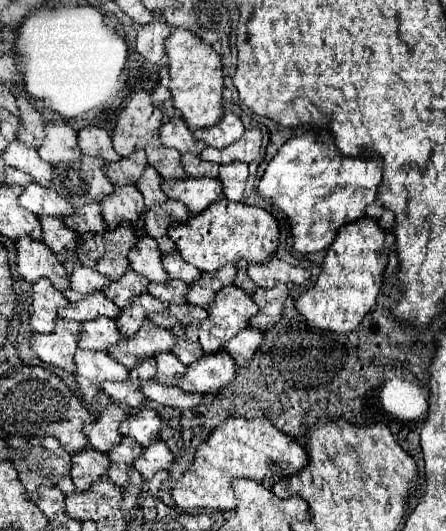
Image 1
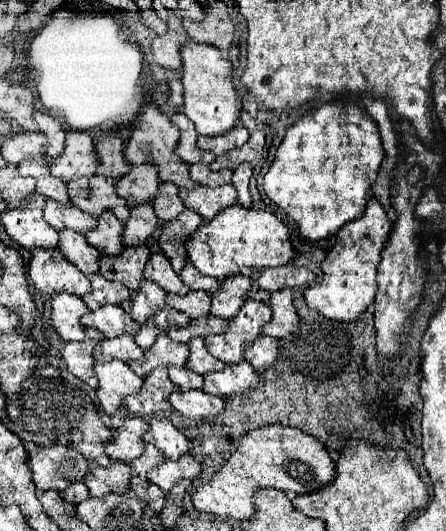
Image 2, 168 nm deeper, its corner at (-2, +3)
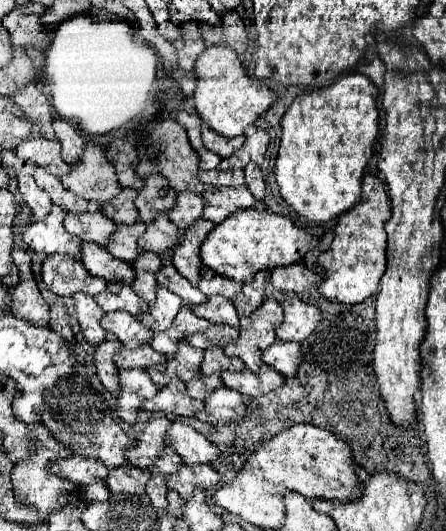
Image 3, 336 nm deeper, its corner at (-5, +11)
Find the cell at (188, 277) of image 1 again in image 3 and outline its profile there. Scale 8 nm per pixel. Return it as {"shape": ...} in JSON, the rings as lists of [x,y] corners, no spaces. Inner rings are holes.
{"shape":[[[204,267],[202,273],[200,273],[198,289],[200,289],[204,295],[208,295],[208,297],[212,297],[212,295],[222,295],[222,297],[226,297],[226,299],[232,299],[232,297],[238,293],[238,289],[242,289],[242,285],[240,285],[238,281],[228,279],[228,277],[220,277],[220,275],[214,273],[212,269],[206,269],[206,267]]]}

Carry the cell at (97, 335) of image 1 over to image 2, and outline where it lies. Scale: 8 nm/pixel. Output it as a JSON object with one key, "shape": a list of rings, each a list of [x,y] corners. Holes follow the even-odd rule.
{"shape":[[[117,337],[117,339],[103,339],[95,351],[93,351],[95,361],[113,361],[113,359],[121,359],[125,363],[129,361],[139,361],[143,359],[143,349],[139,349],[139,345],[135,345],[133,337]]]}

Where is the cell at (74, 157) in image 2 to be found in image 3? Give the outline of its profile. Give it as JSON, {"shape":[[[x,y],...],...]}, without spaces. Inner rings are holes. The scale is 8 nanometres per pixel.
{"shape":[[[98,143],[86,145],[84,153],[72,165],[72,171],[62,177],[62,185],[98,205],[106,203],[120,189],[116,171]]]}

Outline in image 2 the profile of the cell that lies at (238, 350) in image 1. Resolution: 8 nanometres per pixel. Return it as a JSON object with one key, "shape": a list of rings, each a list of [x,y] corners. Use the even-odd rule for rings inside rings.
{"shape":[[[261,335],[255,345],[247,347],[247,355],[245,359],[259,371],[259,369],[269,369],[269,365],[273,365],[277,361],[277,339]]]}

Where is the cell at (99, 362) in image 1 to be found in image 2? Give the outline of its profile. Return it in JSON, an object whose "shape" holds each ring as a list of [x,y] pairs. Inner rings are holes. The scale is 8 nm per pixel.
{"shape":[[[123,361],[95,363],[95,373],[99,377],[97,397],[103,405],[103,411],[113,417],[115,411],[123,405],[127,395],[139,393],[143,379],[137,377],[131,367]]]}

